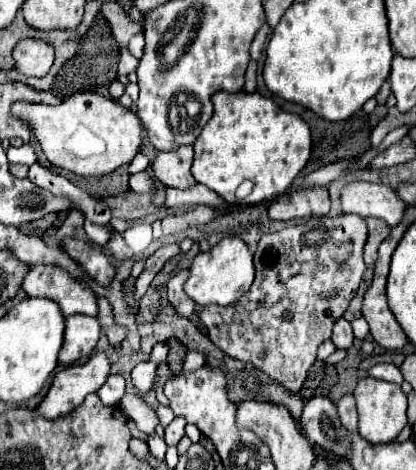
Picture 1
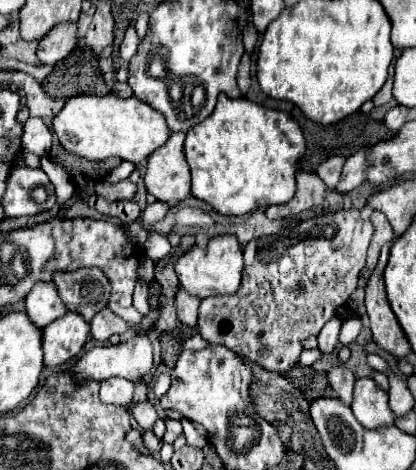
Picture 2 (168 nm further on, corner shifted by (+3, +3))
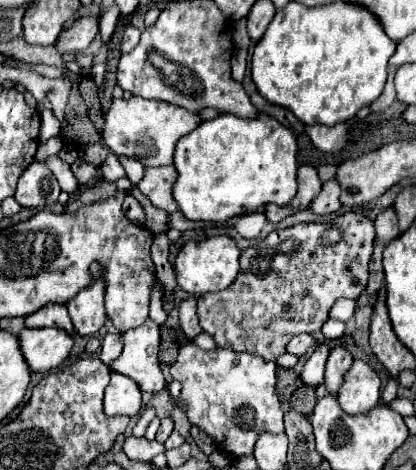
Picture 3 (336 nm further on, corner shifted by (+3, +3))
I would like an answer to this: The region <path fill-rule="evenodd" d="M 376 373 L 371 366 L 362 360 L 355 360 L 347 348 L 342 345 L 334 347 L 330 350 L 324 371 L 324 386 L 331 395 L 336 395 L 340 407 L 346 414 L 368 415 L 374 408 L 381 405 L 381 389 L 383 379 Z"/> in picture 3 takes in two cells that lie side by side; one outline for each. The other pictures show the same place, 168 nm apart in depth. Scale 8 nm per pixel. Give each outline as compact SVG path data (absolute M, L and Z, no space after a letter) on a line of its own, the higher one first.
M342 345L330 350L324 371L324 386L331 395L336 395L344 382L344 375L355 362L352 354Z
M355 360L344 375L344 382L336 394L340 407L346 414L368 415L381 405L383 379L371 366L362 360Z

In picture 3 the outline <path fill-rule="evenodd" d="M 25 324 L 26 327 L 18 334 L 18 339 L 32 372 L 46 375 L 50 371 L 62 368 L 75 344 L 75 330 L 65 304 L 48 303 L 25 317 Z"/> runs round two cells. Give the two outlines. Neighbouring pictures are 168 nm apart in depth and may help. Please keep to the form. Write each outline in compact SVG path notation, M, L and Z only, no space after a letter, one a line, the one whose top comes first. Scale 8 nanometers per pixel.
M48 303L40 307L36 312L25 317L25 324L28 328L62 328L69 332L70 335L75 334L72 321L68 309L65 304Z
M25 327L18 334L18 339L32 372L43 375L62 368L75 344L74 335L55 327Z

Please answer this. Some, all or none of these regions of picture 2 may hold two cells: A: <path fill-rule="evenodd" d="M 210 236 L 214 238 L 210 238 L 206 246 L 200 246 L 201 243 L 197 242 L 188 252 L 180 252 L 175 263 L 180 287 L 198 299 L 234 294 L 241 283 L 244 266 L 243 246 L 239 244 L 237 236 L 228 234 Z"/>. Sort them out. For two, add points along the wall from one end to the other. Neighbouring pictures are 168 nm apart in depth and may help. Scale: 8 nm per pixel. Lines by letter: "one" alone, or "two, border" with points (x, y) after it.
A: one

